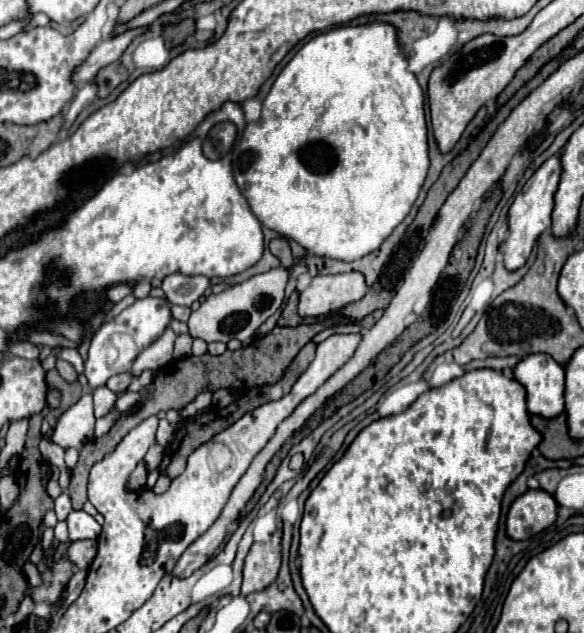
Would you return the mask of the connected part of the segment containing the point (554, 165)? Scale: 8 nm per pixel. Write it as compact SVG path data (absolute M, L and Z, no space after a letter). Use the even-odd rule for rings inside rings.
M561 150L557 154L553 154L551 158L547 158L537 170L535 174L531 176L531 180L527 182L527 186L523 188L521 194L515 196L511 208L509 208L509 238L503 246L503 258L505 258L505 266L509 270L517 270L519 266L525 264L527 256L531 254L533 250L533 244L537 242L537 238L547 230L551 228L551 212L553 212L553 206L555 206L555 192L557 192L557 186L559 186L559 178L561 178Z

